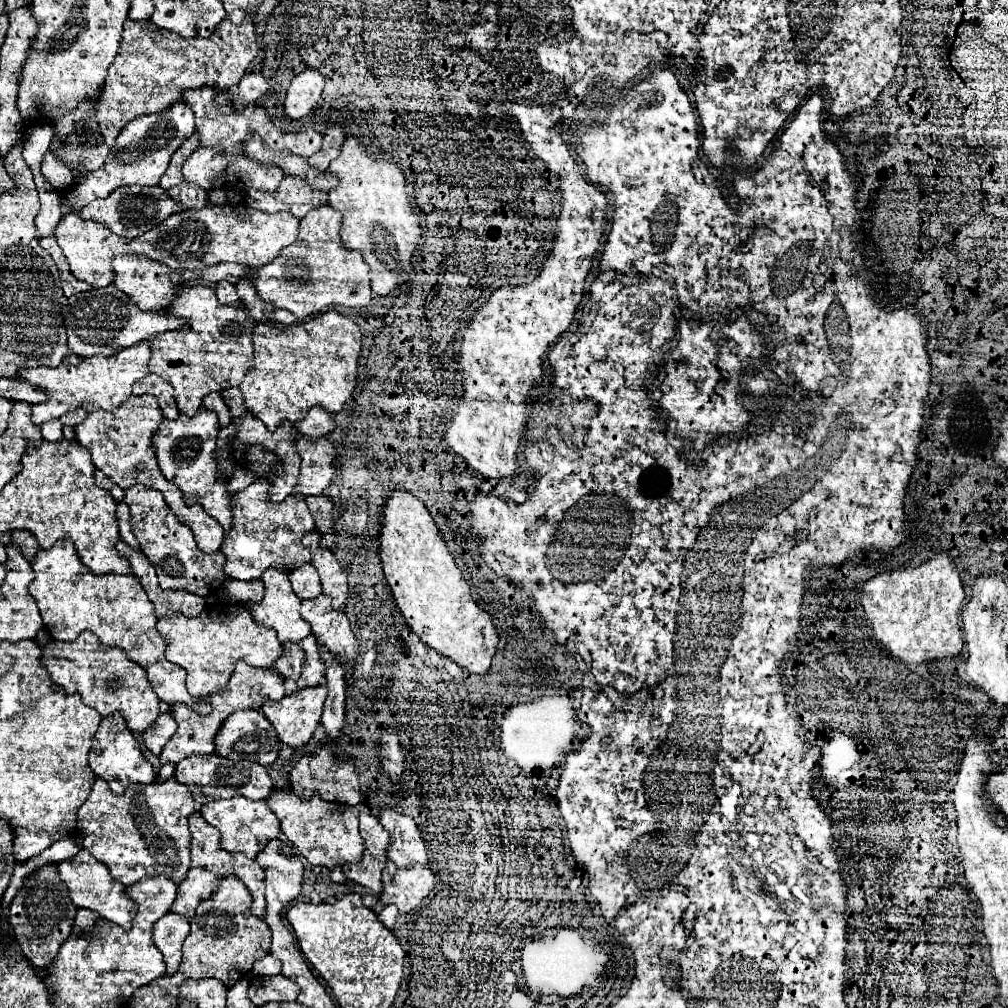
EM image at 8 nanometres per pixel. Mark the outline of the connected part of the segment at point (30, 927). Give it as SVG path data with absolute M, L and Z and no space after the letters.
M43 865L39 871L31 873L25 879L21 891L11 903L11 927L15 941L35 967L51 967L55 951L59 951L61 943L65 943L71 935L71 923L75 919L75 913L77 907L71 903L67 885L59 879L57 865Z

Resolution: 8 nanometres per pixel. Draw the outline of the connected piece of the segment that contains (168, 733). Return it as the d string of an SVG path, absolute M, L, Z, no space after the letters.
M161 713L155 721L155 725L151 725L145 733L143 733L143 741L147 745L147 749L153 753L153 755L159 755L163 745L175 735L177 731L177 723L171 715L167 713Z

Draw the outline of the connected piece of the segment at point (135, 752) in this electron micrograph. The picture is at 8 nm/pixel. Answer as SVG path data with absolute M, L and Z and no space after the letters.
M121 713L103 717L103 721L93 737L93 747L89 751L89 767L97 777L101 777L109 783L109 787L115 795L121 795L131 783L153 783L155 781L155 771L153 771L151 763L143 757L139 741L127 729Z

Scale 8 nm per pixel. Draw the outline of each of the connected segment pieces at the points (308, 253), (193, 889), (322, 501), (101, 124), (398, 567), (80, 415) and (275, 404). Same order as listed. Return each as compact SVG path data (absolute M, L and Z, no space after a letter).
M333 207L311 209L299 227L299 237L283 249L271 263L251 269L239 263L219 263L198 271L198 278L219 283L221 279L237 285L239 279L247 277L263 299L273 303L279 309L291 311L299 321L307 319L313 313L329 311L327 307L365 307L371 303L371 285L369 285L369 265L359 255L359 251L345 249L339 237L341 215Z
M199 811L189 817L189 829L191 829L191 837L193 837L193 841L191 841L191 869L187 873L187 879L179 885L179 891L177 891L177 897L173 901L171 913L183 915L185 919L191 921L193 915L195 915L197 905L203 899L209 899L217 891L219 879L223 879L227 875L235 875L237 879L241 879L247 885L247 889L253 895L251 914L259 917L259 919L263 919L263 911L265 911L265 897L263 897L263 893L265 893L265 871L259 867L259 863L255 859L247 859L245 855L223 851L221 849L221 835L219 835L219 831L215 827L211 827L201 817Z
M325 495L306 497L305 501L309 511L311 511L311 515L313 515L313 519L315 519L317 531L323 535L323 539L321 539L323 547L327 547L331 551L333 545L337 543L337 539L335 539L335 523L333 523L335 503Z
M245 17L241 25L233 25L229 19L225 19L209 39L183 39L173 31L155 27L151 21L127 19L123 25L119 55L111 63L103 83L103 99L97 103L95 119L79 123L75 127L75 135L57 147L55 155L71 169L99 169L105 163L117 135L129 121L139 115L151 115L171 107L173 103L181 101L185 89L209 85L219 91L227 91L235 87L257 53L259 45L255 27L249 17Z
M395 489L383 511L383 531L381 531L381 561L385 577L391 585L393 597L405 617L405 623L411 627L419 639L429 645L435 653L455 661L459 667L465 667L473 675L485 675L491 667L491 659L497 651L499 635L491 621L491 615L483 611L471 597L469 585L463 579L447 543L443 541L433 517L425 505L403 489Z
M77 409L77 411L69 411L69 413L65 413L59 421L61 421L63 425L71 425L71 427L75 427L75 425L81 423L85 417L87 417L87 413L81 411L81 409Z
M329 311L307 319L303 323L279 325L272 321L256 324L253 331L254 365L245 375L239 389L243 391L247 409L265 423L269 431L275 431L283 423L297 423L315 405L325 407L331 413L339 413L349 401L349 395L357 387L357 365L361 355L361 329L351 319L337 311Z

